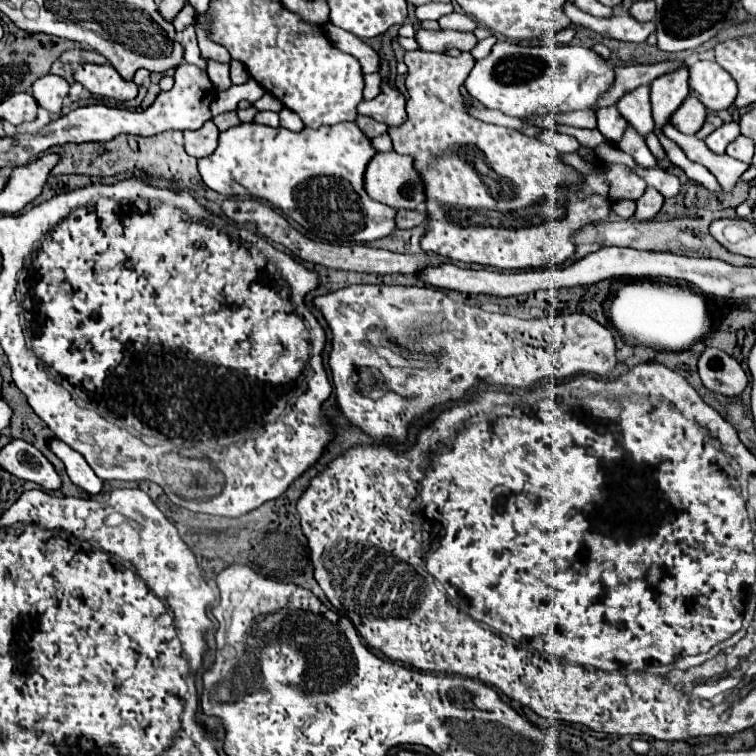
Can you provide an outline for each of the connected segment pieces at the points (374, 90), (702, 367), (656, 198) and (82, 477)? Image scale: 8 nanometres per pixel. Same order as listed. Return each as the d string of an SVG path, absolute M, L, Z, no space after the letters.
M367 74L367 76L363 78L363 82L365 82L365 88L363 88L363 98L365 98L365 100L375 98L375 96L379 94L381 76L379 76L379 74Z
M705 348L699 356L699 376L705 388L723 396L739 396L747 386L741 364L719 348Z
M647 188L645 194L635 202L637 210L635 210L635 220L651 220L663 206L663 196L655 190L655 188Z
M51 438L49 448L63 460L63 464L65 464L65 468L67 468L67 474L69 474L69 478L71 478L71 482L73 482L75 486L87 490L89 494L99 494L103 482L101 482L101 478L91 470L91 466L85 462L85 458L83 458L79 452L71 450L67 444L63 444L63 442L57 440L57 438Z

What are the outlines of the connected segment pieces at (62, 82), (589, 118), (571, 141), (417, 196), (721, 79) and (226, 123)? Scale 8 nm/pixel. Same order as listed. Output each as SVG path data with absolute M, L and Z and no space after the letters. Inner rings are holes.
M47 74L33 84L33 96L37 98L39 106L49 112L61 112L63 98L67 96L67 92L69 92L69 82L55 74Z
M581 110L581 112L565 112L557 114L559 124L565 126L577 126L577 128L597 128L595 112L593 110Z
M545 130L541 136L539 136L541 142L547 142L549 146L553 146L557 152L561 154L567 154L567 152L575 152L581 144L573 138L573 136L567 136L567 134L561 134L557 130Z
M397 152L375 154L371 158L371 162L367 164L367 172L365 172L365 188L373 200L387 204L395 210L401 210L401 208L415 210L423 202L423 182L413 168L411 156L401 156Z
M695 62L689 66L689 90L709 110L727 110L737 96L737 84L717 62Z
M225 112L221 116L215 116L213 122L217 124L219 130L227 130L231 126L237 126L239 124L239 118L237 118L237 112Z

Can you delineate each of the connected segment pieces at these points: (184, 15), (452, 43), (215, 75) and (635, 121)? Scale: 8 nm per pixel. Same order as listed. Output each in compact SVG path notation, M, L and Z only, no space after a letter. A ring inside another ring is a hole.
M185 4L185 6L183 6L183 10L179 12L179 16L173 20L173 26L175 26L175 30L177 30L177 32L181 32L183 28L187 28L187 26L195 24L195 18L197 18L195 10L193 10L189 4Z
M419 30L415 34L415 40L421 50L439 54L445 54L451 48L469 52L477 44L477 38L471 32L453 32L453 30Z
M211 60L211 62L207 62L207 74L209 74L209 80L211 80L211 84L213 84L213 88L217 92L223 92L223 90L227 90L231 86L229 64Z
M639 86L631 92L627 92L615 108L619 114L639 132L639 136L647 138L647 134L653 132L653 116L651 116L651 104L649 104L649 86Z

